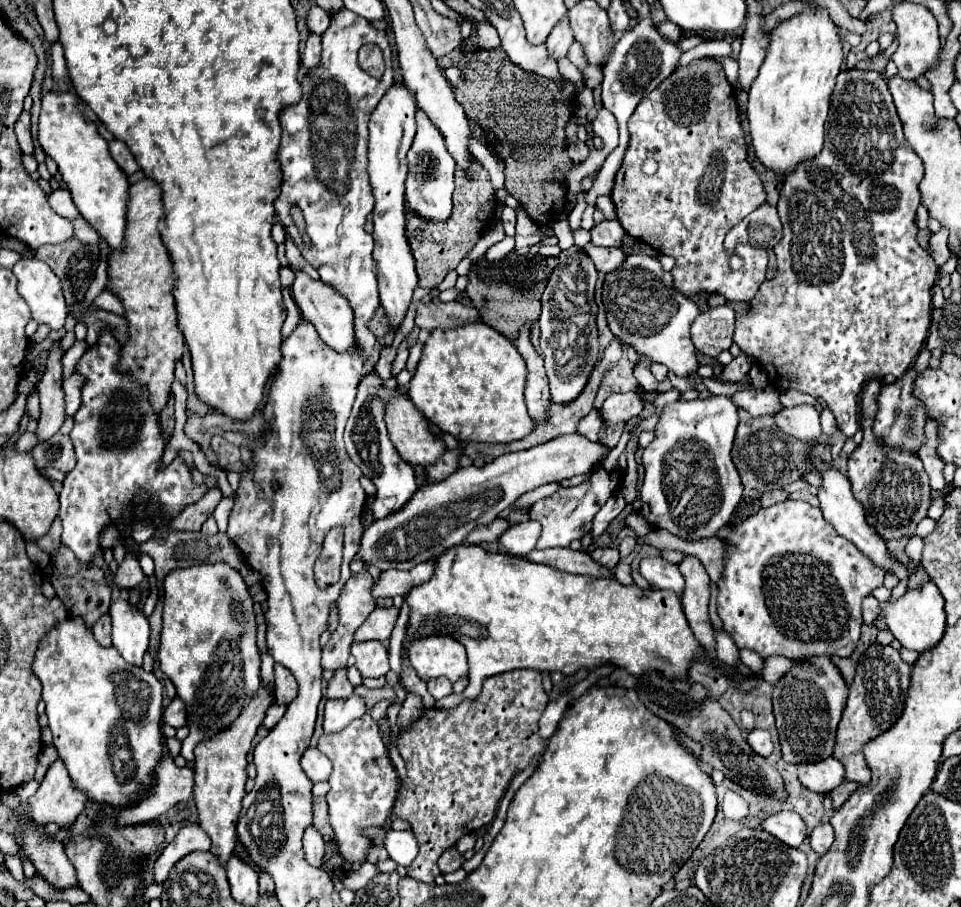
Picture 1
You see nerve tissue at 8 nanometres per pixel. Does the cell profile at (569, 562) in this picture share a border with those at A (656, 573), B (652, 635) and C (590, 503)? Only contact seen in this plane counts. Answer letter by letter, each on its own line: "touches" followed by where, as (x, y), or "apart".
A: apart
B: touches (564, 570)
C: touches (551, 547)

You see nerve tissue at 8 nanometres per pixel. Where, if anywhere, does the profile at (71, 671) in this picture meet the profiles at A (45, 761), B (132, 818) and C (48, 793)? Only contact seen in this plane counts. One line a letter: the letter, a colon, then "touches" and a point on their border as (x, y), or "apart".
A: touches (56, 751)
B: touches (154, 779)
C: touches (72, 780)

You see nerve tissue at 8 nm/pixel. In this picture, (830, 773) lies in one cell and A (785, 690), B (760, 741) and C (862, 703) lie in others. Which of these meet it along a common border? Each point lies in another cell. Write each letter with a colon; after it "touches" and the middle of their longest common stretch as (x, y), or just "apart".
A: touches (814, 762)
B: apart
C: touches (841, 764)

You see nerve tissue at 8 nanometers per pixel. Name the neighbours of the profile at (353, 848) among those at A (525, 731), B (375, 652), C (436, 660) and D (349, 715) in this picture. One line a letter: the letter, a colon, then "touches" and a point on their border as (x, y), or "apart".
A: touches (394, 801)
B: apart
C: apart
D: touches (347, 725)

